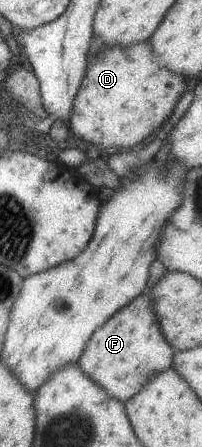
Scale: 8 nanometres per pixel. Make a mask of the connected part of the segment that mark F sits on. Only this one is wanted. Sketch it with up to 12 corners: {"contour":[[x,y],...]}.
{"contour":[[146,291],[93,331],[77,363],[124,403],[171,367]]}

